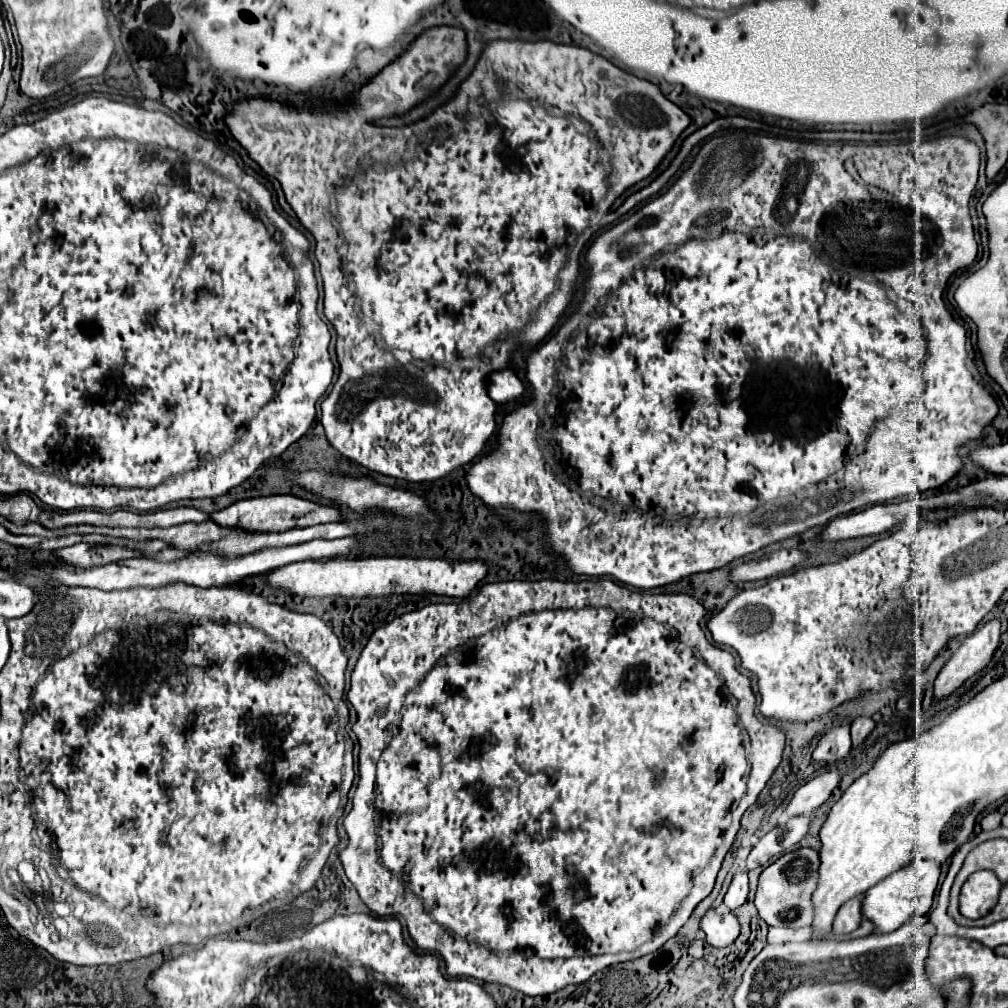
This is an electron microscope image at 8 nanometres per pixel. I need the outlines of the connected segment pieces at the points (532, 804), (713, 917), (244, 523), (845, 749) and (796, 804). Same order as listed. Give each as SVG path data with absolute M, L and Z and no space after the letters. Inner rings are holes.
M609 578L577 582L577 586L573 586L575 592L565 592L567 588L571 590L571 586L565 586L565 584L567 582L559 582L559 580L539 580L539 582L509 580L509 582L483 584L473 596L469 596L457 604L429 604L421 610L407 612L407 614L395 618L391 624L377 628L373 632L373 636L369 638L367 646L361 652L361 658L355 664L355 670L351 674L351 690L347 692L347 698L357 712L357 722L353 724L353 732L357 734L357 740L361 746L361 750L359 750L359 778L361 780L359 780L359 786L353 796L353 808L343 820L345 832L347 832L347 846L345 846L345 850L339 852L347 878L353 882L363 904L371 912L375 912L379 916L403 918L415 946L427 954L441 956L449 976L467 976L467 978L477 978L483 982L503 984L503 986L523 992L525 996L545 996L545 994L553 994L553 992L565 988L567 984L581 984L581 982L589 980L595 972L599 972L611 964L627 962L627 960L645 956L649 952L655 952L669 938L673 938L681 930L681 926L687 922L693 908L705 896L711 894L717 872L721 868L721 862L735 842L735 834L739 830L743 812L751 804L755 804L759 792L765 788L765 784L773 776L775 768L779 766L781 754L785 748L785 730L779 728L777 724L773 724L769 718L755 714L755 694L751 690L751 680L747 676L743 678L743 674L737 670L737 662L735 662L733 654L707 642L707 636L703 632L703 620L707 616L707 610L691 594L641 594L641 592L631 592L625 586L611 582ZM579 610L583 610L583 622L577 618Z
M711 908L701 918L701 930L711 946L729 946L739 936L739 920L731 910Z
M277 494L277 496L261 496L261 498L245 498L235 504L231 504L225 510L213 512L211 520L223 526L233 526L233 528L245 528L245 530L289 530L297 526L313 526L313 524L323 524L323 522L341 522L341 510L337 506L325 506L317 504L293 494Z
M839 724L821 736L821 740L813 752L813 758L819 762L837 762L837 760L845 758L849 752L851 752L849 724Z
M829 768L827 772L815 776L795 792L793 800L787 806L787 814L795 816L817 810L831 796L833 788L837 788L839 780L841 780L841 772L837 768Z

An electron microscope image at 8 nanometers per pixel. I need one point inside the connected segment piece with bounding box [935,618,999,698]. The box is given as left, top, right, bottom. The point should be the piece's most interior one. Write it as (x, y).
(973, 654)

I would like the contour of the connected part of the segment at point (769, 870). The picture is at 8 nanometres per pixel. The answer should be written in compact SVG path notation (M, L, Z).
M799 848L793 852L783 854L779 860L775 860L771 866L767 866L759 876L755 906L759 910L759 916L769 926L809 926L815 916L815 908L811 902L811 896L817 888L819 880L819 852L813 848Z

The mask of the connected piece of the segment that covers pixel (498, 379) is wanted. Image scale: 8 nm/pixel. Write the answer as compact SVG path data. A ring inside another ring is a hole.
M501 370L491 374L487 390L491 400L495 400L497 404L507 404L519 400L525 392L525 386L513 370Z

